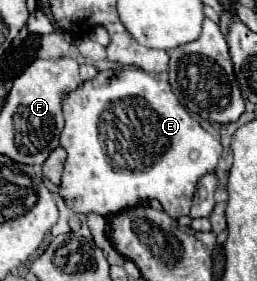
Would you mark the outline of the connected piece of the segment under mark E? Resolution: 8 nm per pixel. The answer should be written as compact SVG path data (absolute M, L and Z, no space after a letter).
M122 65L130 66L123 67L123 69L113 69L113 71L99 71L93 79L85 81L81 87L77 87L73 93L69 93L63 101L63 115L65 115L65 129L61 135L61 147L67 151L67 161L65 161L65 171L63 171L63 179L59 185L59 195L65 199L67 207L73 209L75 213L101 213L103 217L107 215L115 215L119 211L123 211L123 207L133 207L137 205L141 199L157 199L163 205L163 211L177 219L181 215L189 215L191 209L191 201L193 201L193 193L197 189L197 183L201 181L203 175L207 173L215 173L217 171L217 163L221 157L221 143L217 137L213 137L211 133L207 133L187 111L185 107L179 103L179 99L175 97L175 93L171 91L171 85L167 81L159 81L153 75L149 75L147 71L135 67L135 65Z

